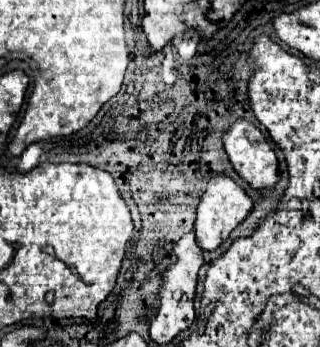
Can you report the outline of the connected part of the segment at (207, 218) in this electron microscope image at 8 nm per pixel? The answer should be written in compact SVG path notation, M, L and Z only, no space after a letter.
M211 176L209 184L207 184L207 192L201 198L199 208L197 208L195 236L197 236L199 246L203 250L207 250L207 252L219 248L229 238L229 234L247 218L251 208L253 208L253 202L251 202L251 198L245 194L245 190L239 184L235 184L227 176Z

